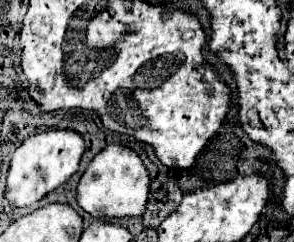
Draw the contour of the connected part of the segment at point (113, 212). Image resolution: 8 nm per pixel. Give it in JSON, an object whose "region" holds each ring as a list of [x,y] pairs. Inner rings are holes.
{"region":[[[120,144],[106,146],[94,160],[88,164],[86,172],[80,178],[76,188],[78,206],[94,218],[114,220],[124,216],[142,216],[146,208],[146,200],[150,194],[150,176],[142,160],[130,148]]]}

